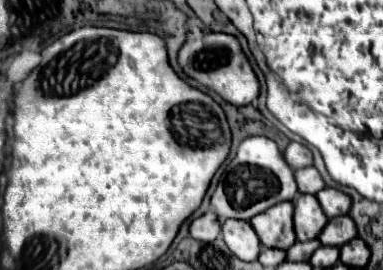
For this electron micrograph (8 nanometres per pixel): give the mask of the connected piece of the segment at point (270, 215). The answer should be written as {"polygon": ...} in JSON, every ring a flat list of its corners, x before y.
{"polygon":[[279,203,251,219,251,225,265,247,289,249,295,243,293,203]]}

